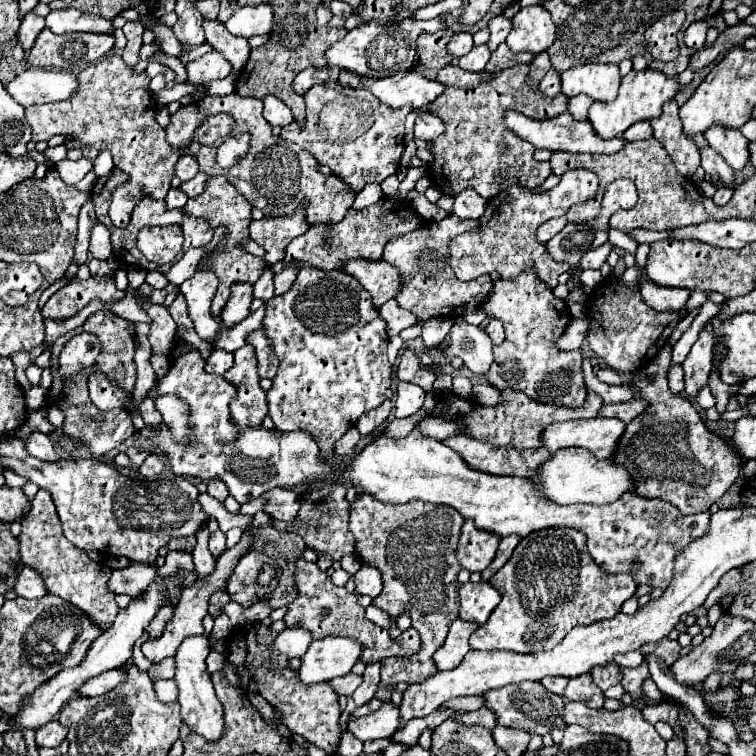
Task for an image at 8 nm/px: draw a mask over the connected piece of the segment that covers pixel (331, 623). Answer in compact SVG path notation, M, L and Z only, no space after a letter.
M300 557L296 561L294 581L298 587L298 599L294 599L294 603L286 605L288 607L288 611L284 615L286 627L304 627L306 631L312 633L314 639L322 639L328 635L352 637L354 641L358 641L362 645L362 655L360 655L362 663L374 663L374 661L380 661L386 657L408 659L410 655L416 655L420 651L422 641L420 641L418 631L414 631L414 627L404 631L400 637L392 639L386 629L374 625L372 621L368 621L364 617L364 607L358 605L356 593L348 593L344 587L336 587L330 581L330 577L324 571L320 571L320 567L316 563L310 563L304 557Z

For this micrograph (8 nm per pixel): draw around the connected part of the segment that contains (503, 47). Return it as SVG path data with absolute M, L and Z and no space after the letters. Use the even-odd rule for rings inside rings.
M500 43L498 49L492 53L488 65L486 65L486 71L494 73L494 71L502 71L502 69L508 69L508 67L514 67L518 63L530 63L534 59L534 55L530 53L514 53L508 49L506 43Z

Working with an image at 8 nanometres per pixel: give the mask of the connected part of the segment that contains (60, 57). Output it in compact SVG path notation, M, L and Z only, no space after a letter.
M44 29L34 47L28 53L28 63L34 67L54 67L64 69L70 73L80 73L90 63L94 63L100 57L106 57L114 49L114 35L102 35L102 33L68 33L68 35L54 35L52 31Z

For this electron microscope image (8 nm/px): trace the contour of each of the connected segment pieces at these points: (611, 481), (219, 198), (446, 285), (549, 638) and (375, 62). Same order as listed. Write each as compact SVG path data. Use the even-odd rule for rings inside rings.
M568 447L552 453L550 459L546 459L546 463L540 463L540 467L536 469L536 475L528 479L532 479L534 487L538 487L548 499L552 499L558 505L612 503L622 493L630 491L630 485L632 485L630 475L624 467L618 467L608 459L596 459L590 451L580 447Z
M208 175L206 179L206 189L194 197L194 199L188 199L188 203L182 207L182 211L186 211L186 215L190 217L204 217L212 229L216 227L226 227L226 235L222 237L222 241L212 249L212 255L210 257L202 257L200 263L198 263L198 269L206 269L210 267L210 271L216 273L216 277L220 279L220 285L218 285L218 291L216 291L216 297L212 301L212 313L214 317L220 319L220 311L222 307L226 305L226 299L230 295L230 287L234 283L256 283L258 277L262 275L262 271L266 269L266 263L260 259L260 257L254 257L252 253L248 253L244 249L244 243L250 241L250 223L252 223L252 205L228 183L226 177L222 175Z
M446 215L438 223L428 223L418 227L418 231L412 231L404 237L396 237L384 247L382 259L394 265L400 271L400 279L404 281L404 297L398 295L400 307L412 311L418 319L426 321L430 317L454 317L460 309L466 305L480 305L484 297L492 289L492 277L482 275L470 283L460 281L450 263L448 263L448 245L450 241L466 231L476 231L480 227L478 221L470 219L458 219L456 215Z
M542 529L536 533L530 533L528 537L520 539L518 547L514 549L514 555L510 561L498 571L490 583L502 593L502 601L496 607L496 611L490 613L490 619L476 629L476 633L470 637L470 649L484 649L484 651L514 651L514 653L536 653L554 649L566 633L576 625L590 625L602 619L614 617L622 603L630 599L636 591L636 583L630 575L606 575L600 571L600 567L590 559L586 551L586 537L576 529Z
M442 13L440 17L434 17L430 21L402 21L402 23L386 23L386 25L376 25L376 23L366 23L358 25L352 31L348 31L340 41L336 41L328 51L326 59L330 67L340 67L346 71L352 71L356 75L364 77L390 77L394 73L412 69L414 65L414 49L416 49L416 37L420 33L435 33L445 28L446 15Z

